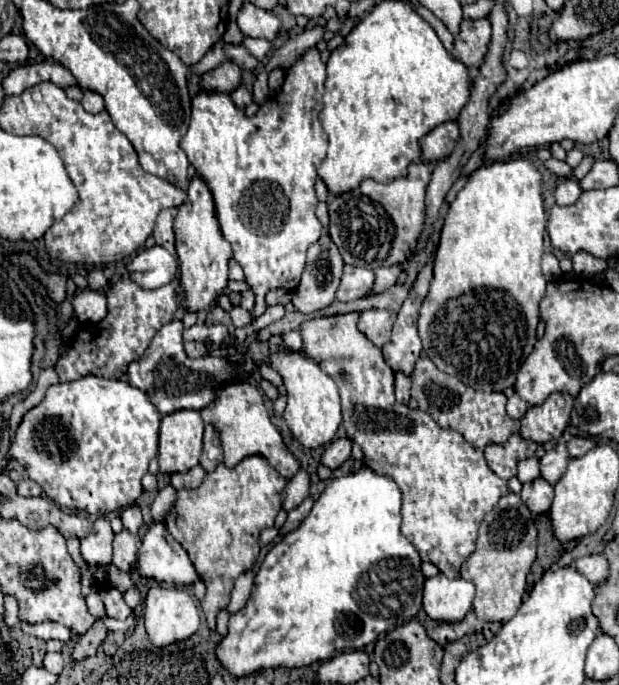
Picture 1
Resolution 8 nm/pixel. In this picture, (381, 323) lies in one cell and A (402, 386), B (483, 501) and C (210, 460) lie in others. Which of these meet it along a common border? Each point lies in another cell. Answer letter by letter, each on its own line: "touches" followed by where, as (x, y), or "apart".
A: apart
B: touches (365, 334)
C: apart

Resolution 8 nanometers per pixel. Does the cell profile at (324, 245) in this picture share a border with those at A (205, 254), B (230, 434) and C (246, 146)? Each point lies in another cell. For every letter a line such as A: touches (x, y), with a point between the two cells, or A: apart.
A: apart
B: apart
C: touches (310, 245)

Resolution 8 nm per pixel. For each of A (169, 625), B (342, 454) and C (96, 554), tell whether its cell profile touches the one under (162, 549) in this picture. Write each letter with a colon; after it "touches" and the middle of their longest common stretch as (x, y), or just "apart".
A: touches (171, 585)
B: apart
C: apart

